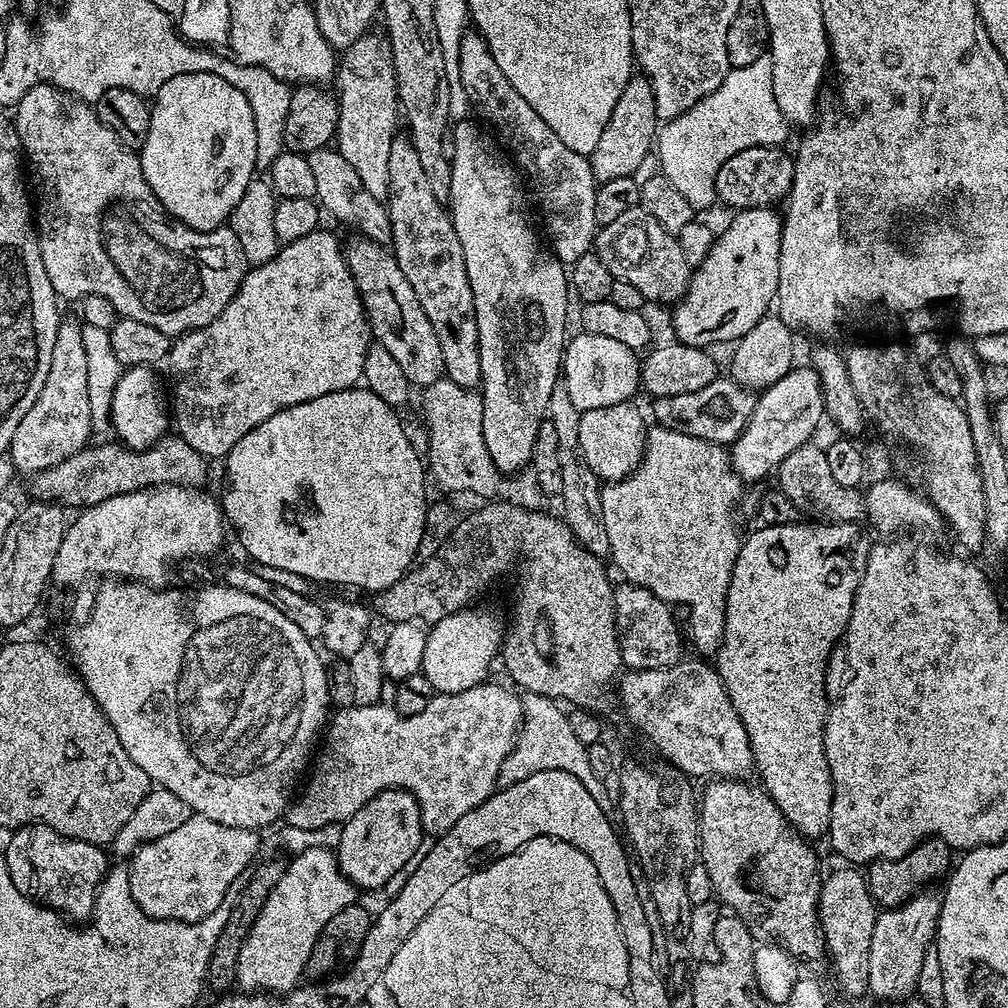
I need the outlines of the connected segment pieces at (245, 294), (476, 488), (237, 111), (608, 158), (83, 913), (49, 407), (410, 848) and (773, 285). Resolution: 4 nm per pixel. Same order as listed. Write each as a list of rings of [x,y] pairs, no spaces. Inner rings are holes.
[[[311,232],[306,234],[306,238],[298,238],[294,242],[283,245],[270,262],[257,264],[245,272],[244,281],[240,283],[240,289],[236,291],[234,298],[226,306],[226,310],[222,310],[222,314],[218,314],[218,318],[214,318],[214,322],[209,323],[210,354],[184,354],[182,350],[173,350],[172,347],[169,349],[166,364],[172,367],[170,396],[173,401],[176,399],[174,428],[176,426],[175,431],[180,439],[185,440],[190,446],[194,446],[194,450],[198,450],[198,454],[202,454],[205,458],[227,457],[228,452],[238,442],[238,438],[250,434],[250,430],[254,430],[254,426],[266,422],[266,418],[270,418],[295,404],[310,402],[314,398],[322,398],[322,394],[341,392],[347,388],[355,388],[361,383],[370,343],[369,323],[367,314],[364,312],[363,302],[360,300],[359,291],[355,286],[355,280],[348,267],[345,249],[342,246],[340,248],[340,239],[341,237],[334,233]]]
[[[447,378],[440,379],[425,387],[424,424],[428,427],[428,456],[426,452],[426,468],[436,479],[440,488],[448,492],[473,492],[476,496],[490,498],[492,486],[495,484],[494,458],[490,458],[490,450],[486,450],[486,442],[482,434],[483,398],[479,391],[458,386],[458,382]]]
[[[209,72],[178,74],[161,86],[151,105],[149,133],[139,149],[142,174],[146,178],[155,203],[173,220],[180,220],[187,228],[212,232],[231,217],[234,206],[242,202],[246,186],[254,179],[258,134],[254,110],[242,90],[230,86],[226,78]]]
[[[633,74],[626,82],[625,89],[614,103],[613,113],[610,114],[606,128],[598,146],[594,147],[590,155],[592,176],[599,183],[606,183],[614,178],[635,177],[639,168],[643,166],[648,151],[653,151],[658,124],[656,118],[656,103],[654,102],[653,88],[647,76]]]
[[[26,824],[9,836],[12,837],[2,852],[2,858],[19,892],[69,921],[87,921],[96,905],[96,891],[105,883],[104,875],[108,872],[105,849],[98,844],[58,834],[45,824]]]
[[[65,319],[54,338],[54,354],[42,394],[38,394],[34,406],[26,410],[26,418],[14,430],[10,453],[17,473],[46,470],[89,447],[88,439],[93,439],[90,394],[86,390],[86,350],[82,347],[80,330],[79,323]]]
[[[388,789],[345,821],[336,849],[340,872],[359,889],[380,890],[416,852],[424,837],[420,804],[411,792]]]
[[[771,207],[737,211],[726,230],[712,243],[716,252],[716,328],[708,332],[714,341],[736,341],[769,313],[776,299],[778,258],[783,221]]]

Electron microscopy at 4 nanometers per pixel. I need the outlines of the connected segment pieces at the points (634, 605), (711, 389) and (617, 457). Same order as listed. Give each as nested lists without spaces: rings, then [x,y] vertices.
[[[620,582],[612,593],[614,610],[616,611],[616,636],[620,640],[621,662],[625,669],[640,672],[669,668],[682,660],[680,654],[680,628],[672,617],[673,609],[665,600],[660,600],[653,592],[637,584]]]
[[[717,378],[694,393],[676,394],[673,397],[655,397],[652,416],[662,428],[688,434],[690,438],[702,438],[712,444],[731,446],[740,434],[756,405],[757,393],[743,388],[731,378]]]
[[[635,403],[598,406],[598,410],[581,412],[578,422],[580,457],[586,458],[595,468],[601,482],[624,480],[644,461],[644,416],[635,408]]]

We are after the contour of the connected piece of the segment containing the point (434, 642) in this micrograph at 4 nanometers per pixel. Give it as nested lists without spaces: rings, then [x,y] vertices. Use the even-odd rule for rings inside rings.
[[[457,612],[442,618],[427,629],[425,653],[420,672],[430,682],[433,693],[456,696],[462,690],[485,683],[492,663],[497,663],[502,648],[502,624],[487,616],[460,616]]]

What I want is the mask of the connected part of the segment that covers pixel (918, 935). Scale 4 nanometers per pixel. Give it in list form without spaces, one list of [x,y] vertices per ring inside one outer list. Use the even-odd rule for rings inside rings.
[[[921,890],[911,896],[904,904],[897,908],[883,909],[874,922],[874,938],[870,938],[870,974],[868,975],[868,992],[876,995],[880,1000],[897,1000],[903,1002],[916,991],[916,983],[922,971],[923,958],[928,944],[936,938],[936,927],[940,917],[941,897],[932,890]]]

